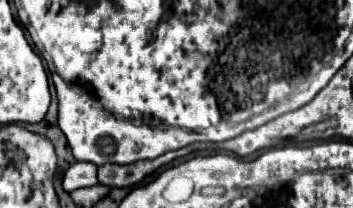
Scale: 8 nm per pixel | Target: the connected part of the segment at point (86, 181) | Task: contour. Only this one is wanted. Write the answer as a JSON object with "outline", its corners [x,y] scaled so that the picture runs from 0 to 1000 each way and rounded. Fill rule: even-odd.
{"outline":[[[212,779],[178,832],[176,894],[181,913],[204,923],[221,904],[278,885],[272,817],[278,817],[272,793],[255,779]]]}

